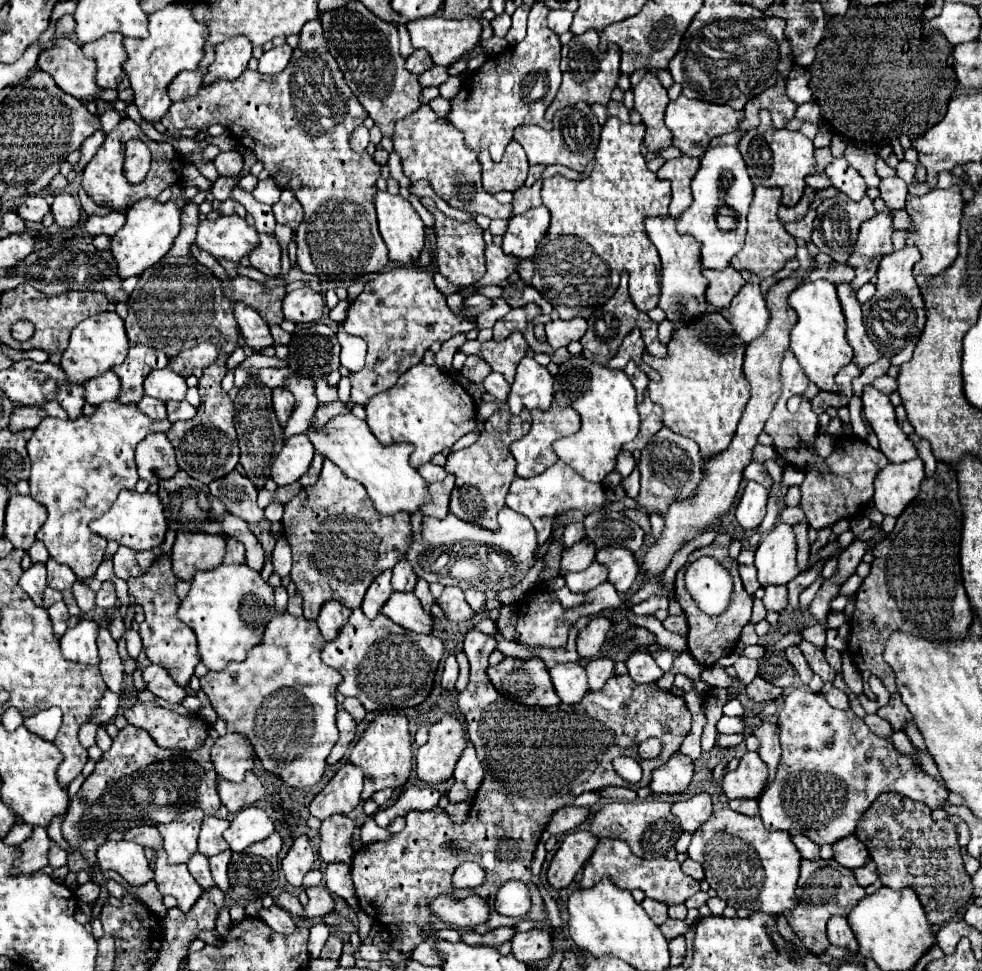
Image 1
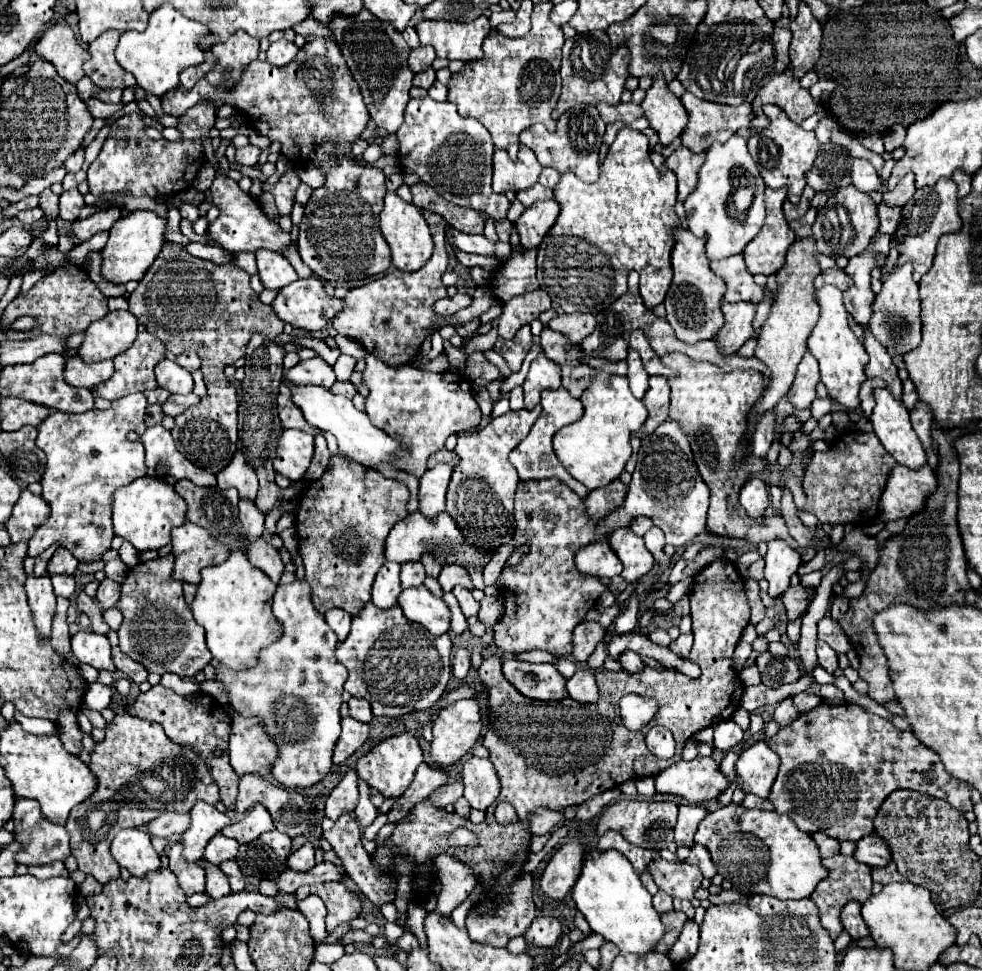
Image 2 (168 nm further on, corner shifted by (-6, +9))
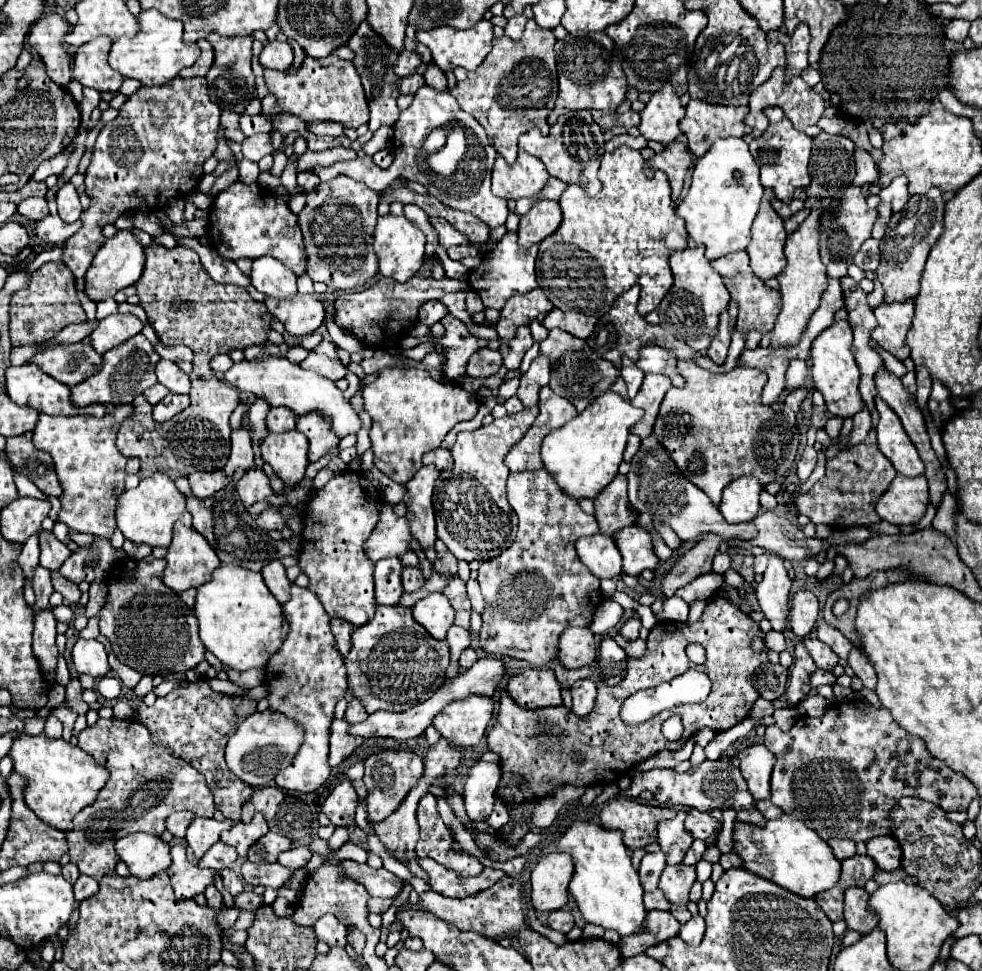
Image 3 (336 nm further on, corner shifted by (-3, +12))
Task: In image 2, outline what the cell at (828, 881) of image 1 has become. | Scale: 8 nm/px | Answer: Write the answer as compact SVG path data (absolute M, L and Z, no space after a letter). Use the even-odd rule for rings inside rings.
M834 855L828 859L822 859L822 865L828 871L828 877L818 883L810 899L818 907L818 917L822 927L830 933L830 939L834 941L842 933L842 923L840 923L840 911L846 903L850 901L866 901L872 895L872 877L870 877L870 867L866 863L858 863L854 857L844 857L844 855Z

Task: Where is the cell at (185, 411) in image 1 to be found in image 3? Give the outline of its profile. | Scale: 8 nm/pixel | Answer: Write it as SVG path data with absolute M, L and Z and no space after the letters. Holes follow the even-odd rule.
M167 394L155 408L153 408L153 420L155 422L167 422L175 414L183 412L189 406L189 396L181 394Z

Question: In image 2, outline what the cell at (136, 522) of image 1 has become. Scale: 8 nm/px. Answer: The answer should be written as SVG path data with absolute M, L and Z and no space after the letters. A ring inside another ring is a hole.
M140 477L128 487L122 487L114 493L112 501L112 521L114 533L130 541L138 551L160 549L170 543L170 531L180 527L186 519L186 503L174 491L172 485L158 481L156 477Z

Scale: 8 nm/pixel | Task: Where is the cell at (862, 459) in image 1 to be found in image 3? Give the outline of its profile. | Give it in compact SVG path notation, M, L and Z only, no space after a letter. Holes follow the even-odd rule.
M871 430L865 444L841 450L831 460L827 460L827 472L823 480L819 480L807 494L797 498L797 510L809 516L813 524L827 524L837 528L879 524L881 518L875 512L875 504L879 496L889 488L895 476L895 468L879 452L875 430Z

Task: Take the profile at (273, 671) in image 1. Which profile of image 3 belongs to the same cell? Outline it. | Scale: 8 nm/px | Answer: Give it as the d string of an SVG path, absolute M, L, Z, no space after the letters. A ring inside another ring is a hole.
M291 586L291 600L283 606L283 614L289 622L289 634L281 650L267 662L265 684L269 688L271 710L283 712L287 718L297 720L305 728L305 742L293 762L275 776L275 784L281 790L293 792L315 792L331 774L327 764L329 754L329 730L333 722L335 704L347 692L347 672L343 658L335 652L333 634L329 628L329 616L321 602L309 588Z

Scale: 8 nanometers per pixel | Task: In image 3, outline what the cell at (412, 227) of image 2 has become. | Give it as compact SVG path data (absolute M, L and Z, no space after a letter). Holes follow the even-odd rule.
M383 216L379 218L375 232L373 232L373 250L379 260L379 272L383 276L389 276L397 282L407 282L411 276L419 272L423 266L425 256L425 236L419 228L413 228L413 224L405 216Z

